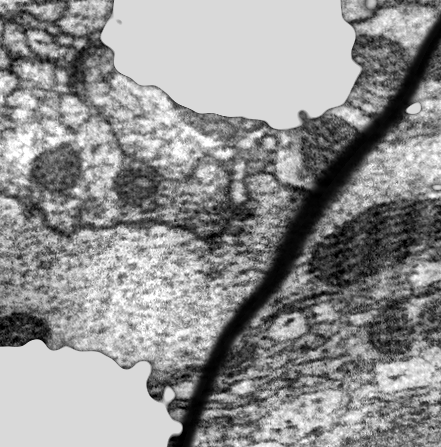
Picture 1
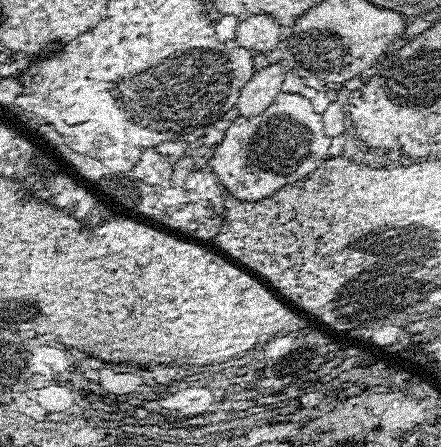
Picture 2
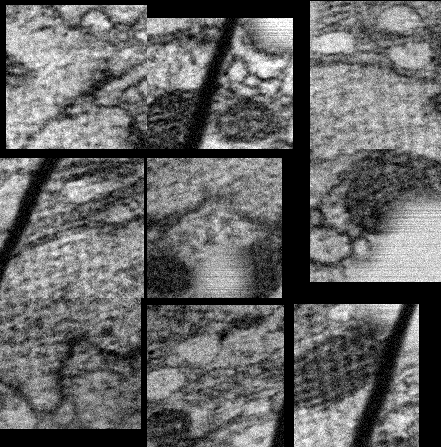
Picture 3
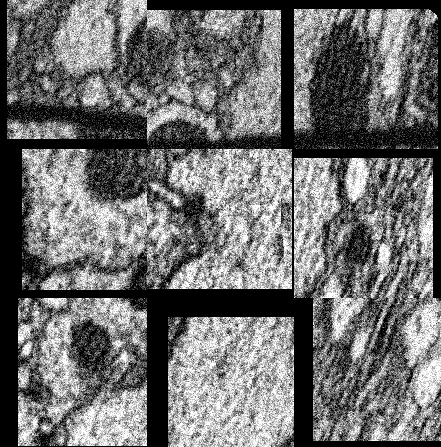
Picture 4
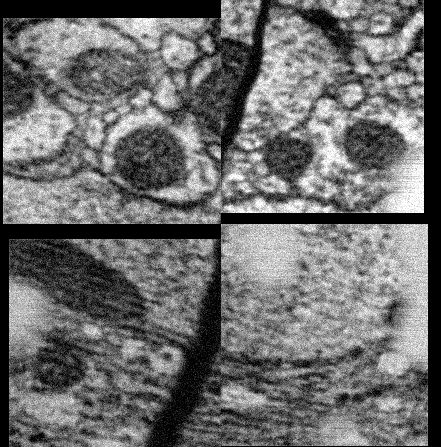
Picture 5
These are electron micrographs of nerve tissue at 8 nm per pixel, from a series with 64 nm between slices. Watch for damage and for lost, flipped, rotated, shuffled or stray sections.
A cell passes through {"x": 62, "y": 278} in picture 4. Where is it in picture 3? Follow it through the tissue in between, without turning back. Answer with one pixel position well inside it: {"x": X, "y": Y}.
{"x": 95, "y": 20}

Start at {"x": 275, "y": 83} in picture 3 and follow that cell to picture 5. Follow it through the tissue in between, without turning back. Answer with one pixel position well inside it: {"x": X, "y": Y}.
{"x": 141, "y": 99}

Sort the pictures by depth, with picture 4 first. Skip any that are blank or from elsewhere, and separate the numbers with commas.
4, 1, 5, 2, 3

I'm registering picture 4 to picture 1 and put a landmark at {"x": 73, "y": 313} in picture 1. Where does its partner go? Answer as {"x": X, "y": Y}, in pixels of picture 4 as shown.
{"x": 222, "y": 434}

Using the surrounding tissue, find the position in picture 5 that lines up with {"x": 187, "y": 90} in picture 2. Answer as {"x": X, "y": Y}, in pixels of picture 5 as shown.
{"x": 226, "y": 75}

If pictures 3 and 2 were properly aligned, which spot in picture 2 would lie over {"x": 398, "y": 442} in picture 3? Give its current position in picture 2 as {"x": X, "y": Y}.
{"x": 270, "y": 166}

